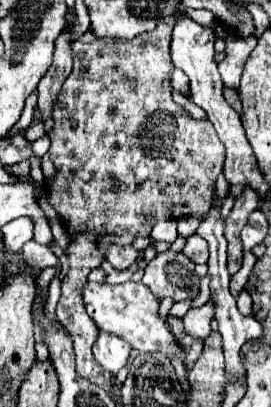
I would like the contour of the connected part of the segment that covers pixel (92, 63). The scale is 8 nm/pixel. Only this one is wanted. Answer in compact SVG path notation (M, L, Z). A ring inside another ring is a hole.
M163 17L153 31L139 33L127 43L111 39L95 39L89 31L71 45L73 71L65 79L61 93L53 109L55 127L49 133L51 149L49 157L57 167L57 175L49 181L49 203L65 223L69 235L69 271L61 281L61 301L57 305L57 319L71 333L77 355L77 373L109 391L113 385L113 373L103 373L93 359L91 347L99 333L83 307L83 285L91 269L105 261L105 251L111 243L131 245L135 237L149 237L151 225L145 217L181 219L193 215L203 219L211 207L211 191L225 161L225 149L209 121L195 121L171 99L171 71L175 69L169 55L171 31L177 17Z

